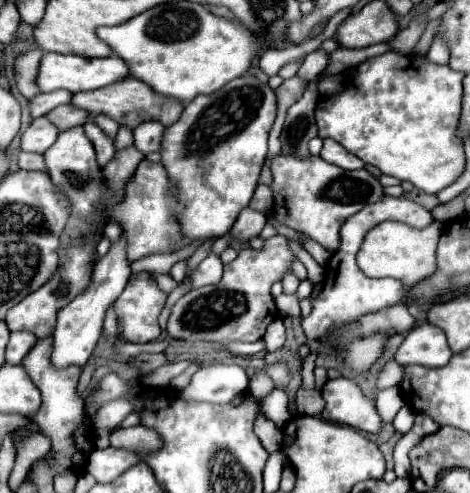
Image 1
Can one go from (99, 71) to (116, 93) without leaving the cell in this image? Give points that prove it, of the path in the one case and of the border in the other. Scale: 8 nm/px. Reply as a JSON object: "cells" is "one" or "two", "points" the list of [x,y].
{"cells":"two","points":[[74,95],[106,88],[111,84],[116,84],[132,76]]}

